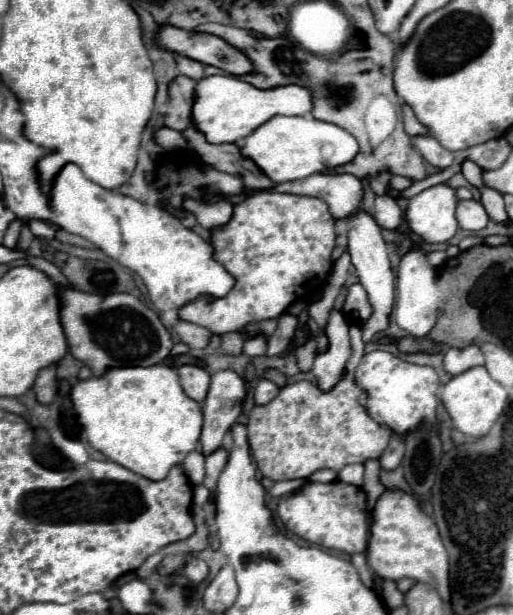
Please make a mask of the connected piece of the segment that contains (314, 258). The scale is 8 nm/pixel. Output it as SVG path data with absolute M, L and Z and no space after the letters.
M257 192L233 206L231 220L225 226L211 228L209 232L213 260L217 260L235 278L235 286L223 298L197 296L195 300L179 308L179 318L203 326L215 336L227 332L243 332L247 324L281 316L281 312L285 312L295 300L299 300L301 286L305 286L305 282L315 280L317 276L329 276L333 266L331 252L335 248L335 218L331 216L327 204L315 196Z

